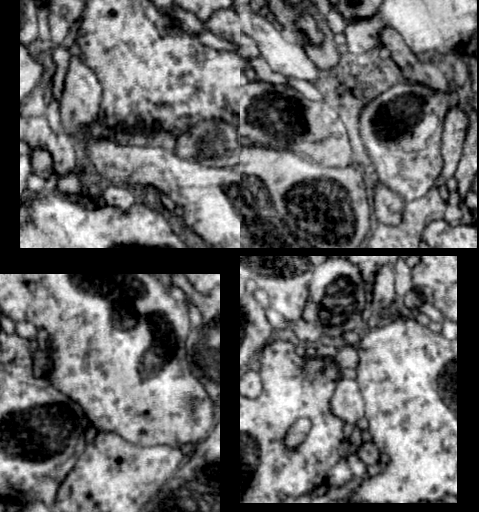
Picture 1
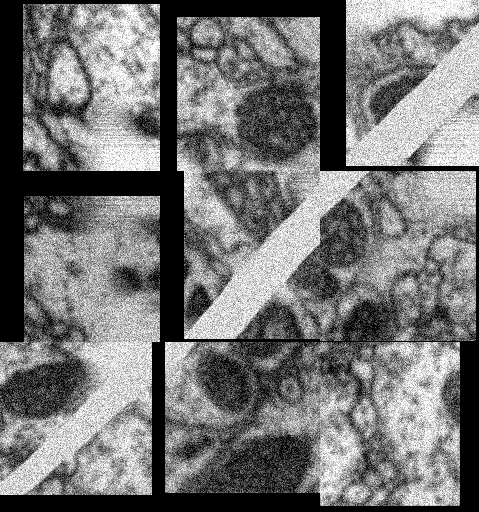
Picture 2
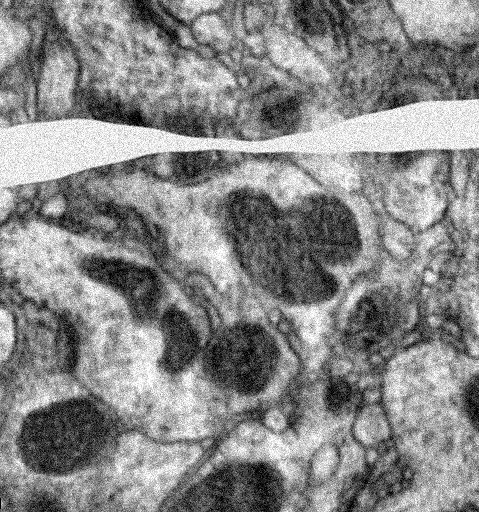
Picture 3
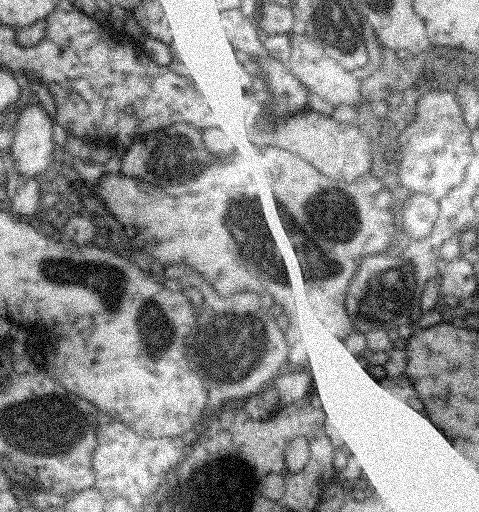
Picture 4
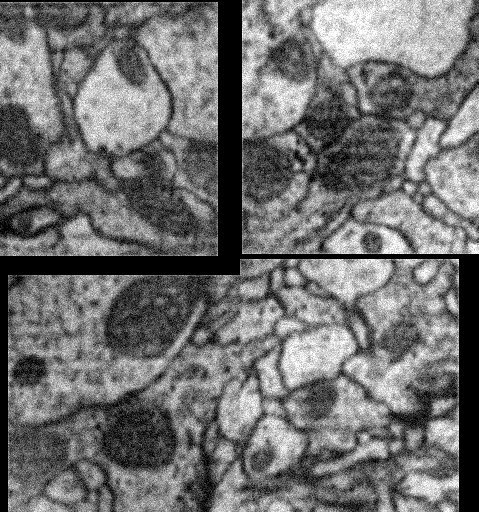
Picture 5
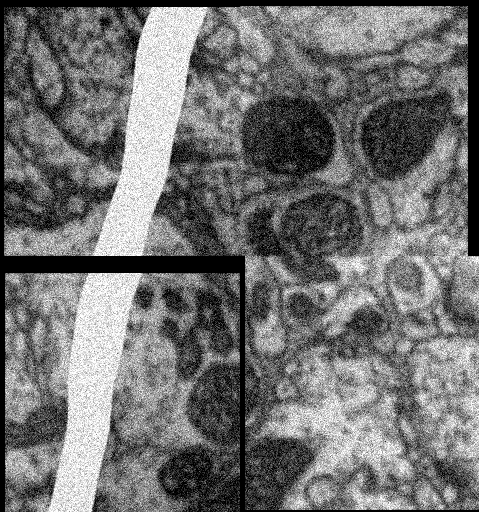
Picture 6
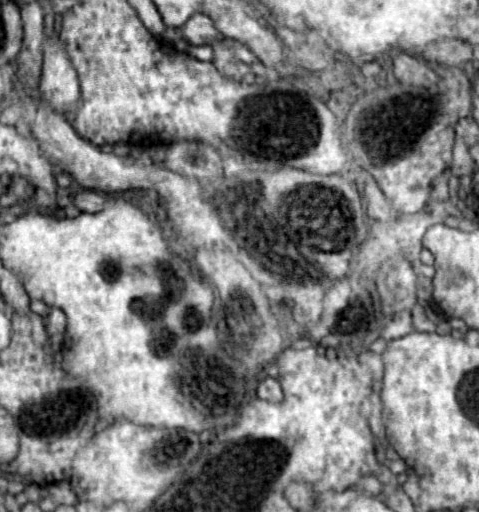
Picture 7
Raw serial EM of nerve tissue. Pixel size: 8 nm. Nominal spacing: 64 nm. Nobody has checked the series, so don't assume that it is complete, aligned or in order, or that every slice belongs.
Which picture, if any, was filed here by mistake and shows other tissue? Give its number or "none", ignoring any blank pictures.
5

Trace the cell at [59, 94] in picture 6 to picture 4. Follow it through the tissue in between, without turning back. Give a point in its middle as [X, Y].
[32, 148]

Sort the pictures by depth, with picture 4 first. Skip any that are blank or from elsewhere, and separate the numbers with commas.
4, 3, 1, 2, 7, 6

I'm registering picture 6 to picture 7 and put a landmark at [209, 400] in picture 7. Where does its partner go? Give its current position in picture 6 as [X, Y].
[230, 421]

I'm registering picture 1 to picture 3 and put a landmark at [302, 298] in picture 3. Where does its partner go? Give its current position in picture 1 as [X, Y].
[277, 272]

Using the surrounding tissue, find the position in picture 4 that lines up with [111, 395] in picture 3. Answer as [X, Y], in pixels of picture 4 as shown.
[86, 391]

